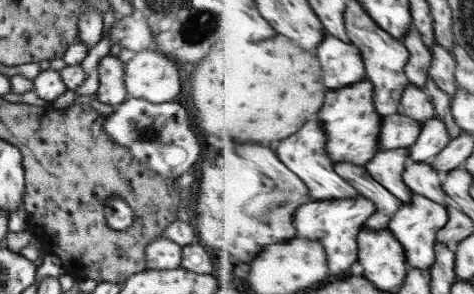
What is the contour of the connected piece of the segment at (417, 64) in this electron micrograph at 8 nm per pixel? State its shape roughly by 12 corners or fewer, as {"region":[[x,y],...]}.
{"region":[[416,27],[403,42],[412,55],[407,65],[410,85],[423,88],[434,55]]}

